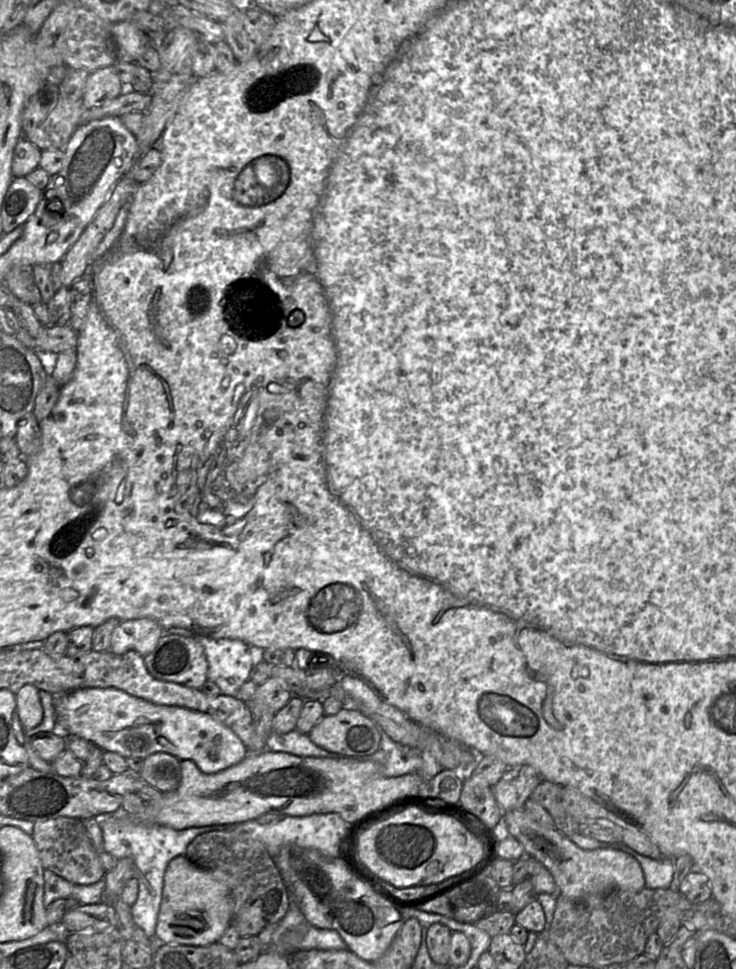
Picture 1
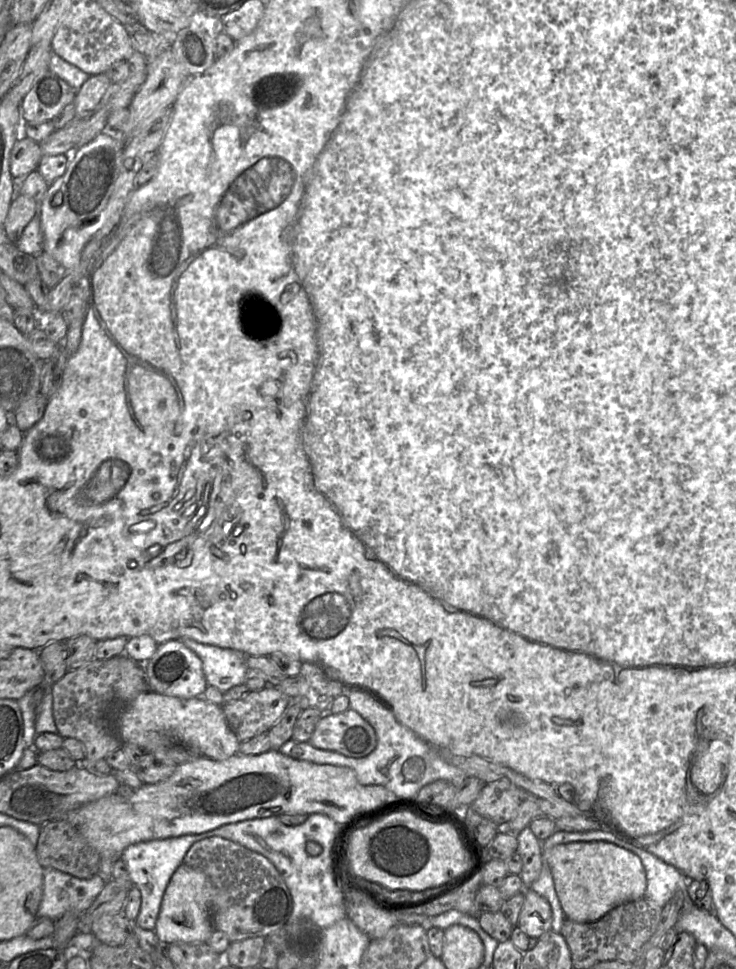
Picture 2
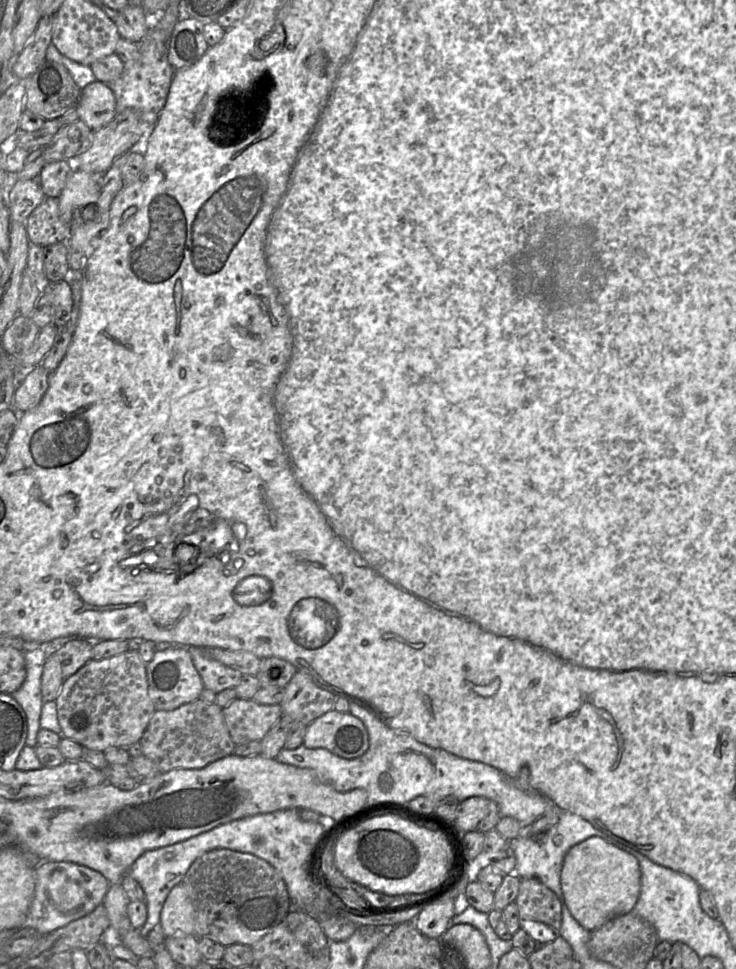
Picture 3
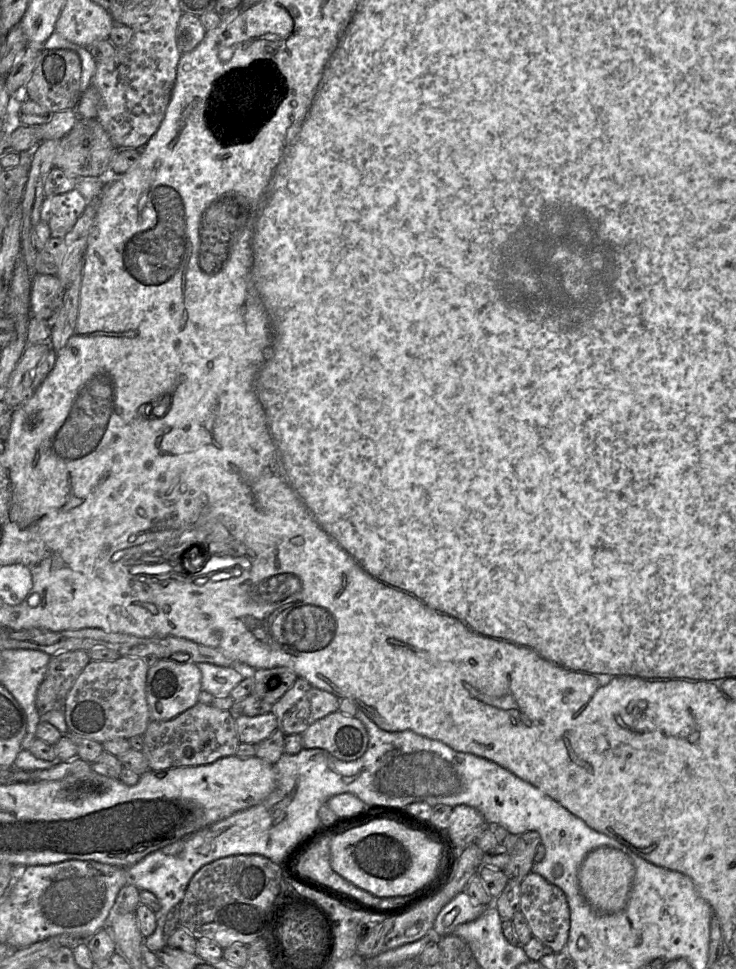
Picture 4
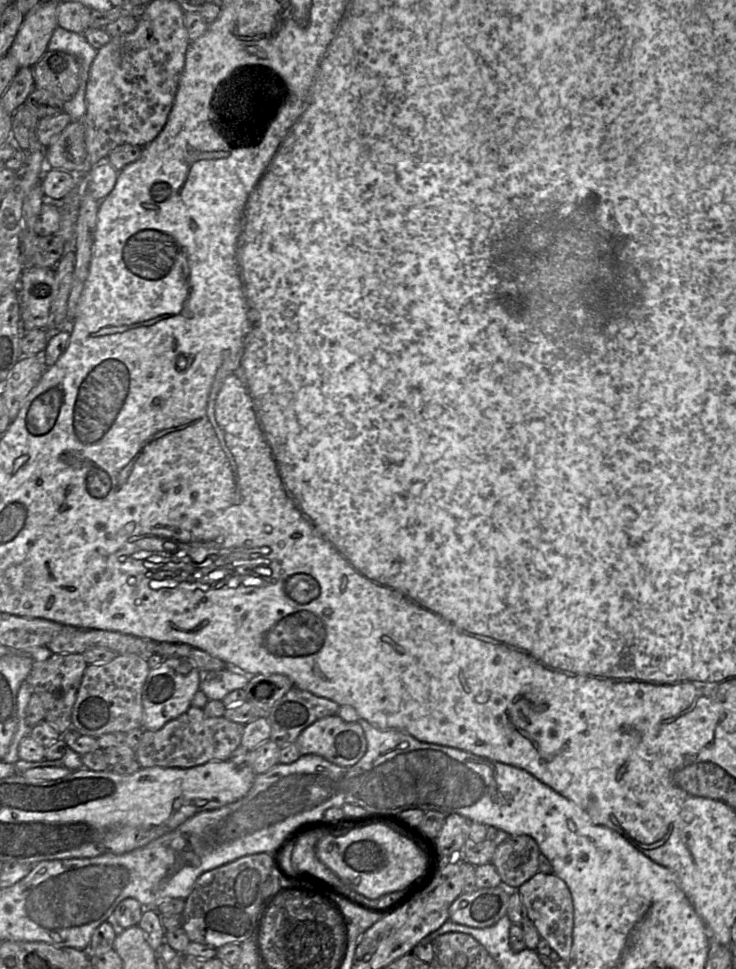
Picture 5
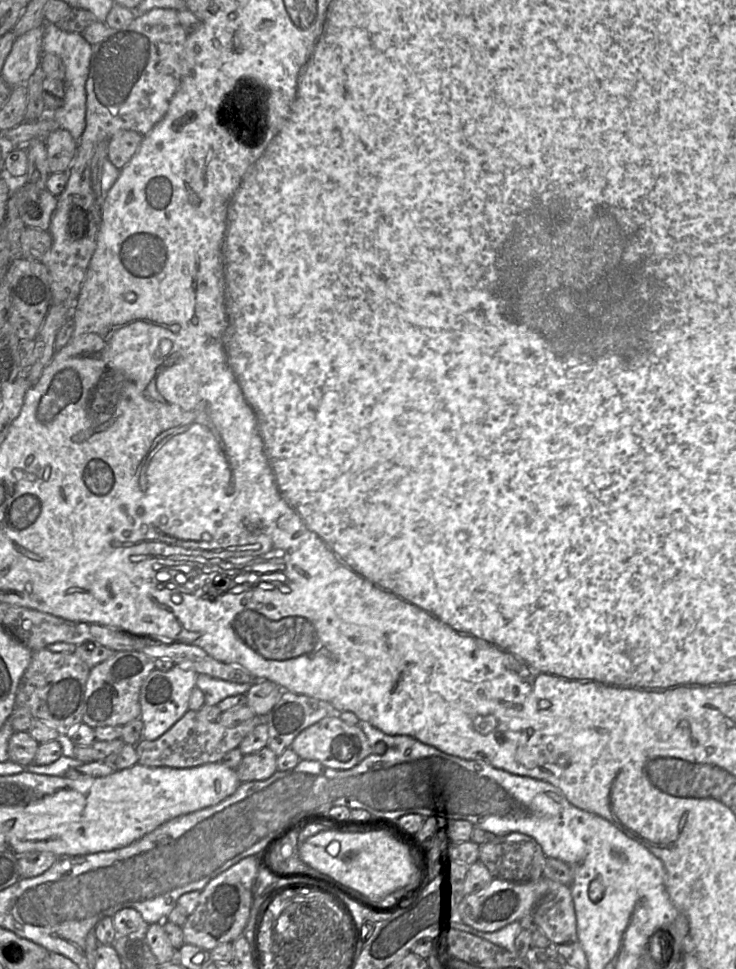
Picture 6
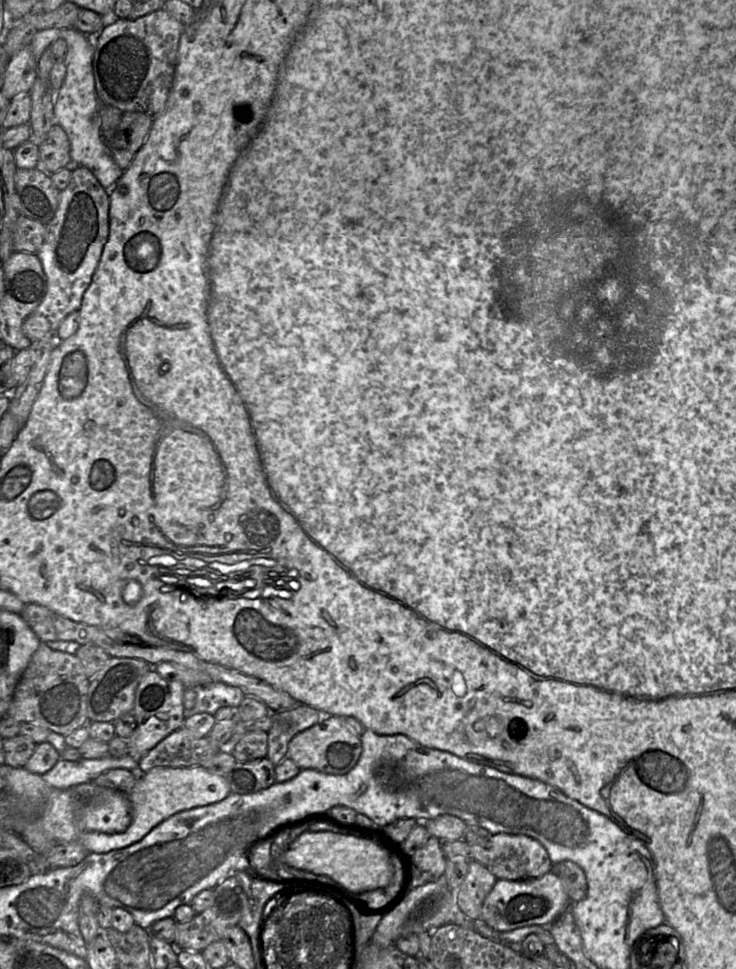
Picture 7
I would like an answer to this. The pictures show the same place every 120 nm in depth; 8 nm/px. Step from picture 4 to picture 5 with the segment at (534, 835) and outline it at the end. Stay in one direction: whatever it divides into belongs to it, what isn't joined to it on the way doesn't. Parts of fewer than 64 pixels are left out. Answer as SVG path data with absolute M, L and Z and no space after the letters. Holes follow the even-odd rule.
M528 835L509 836L496 846L491 863L502 879L502 885L517 890L539 872L540 850Z

